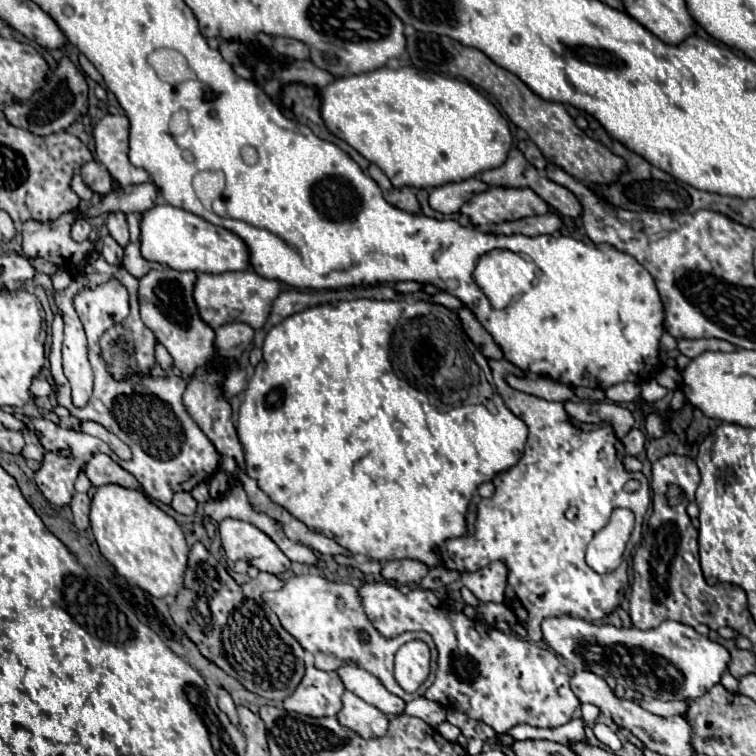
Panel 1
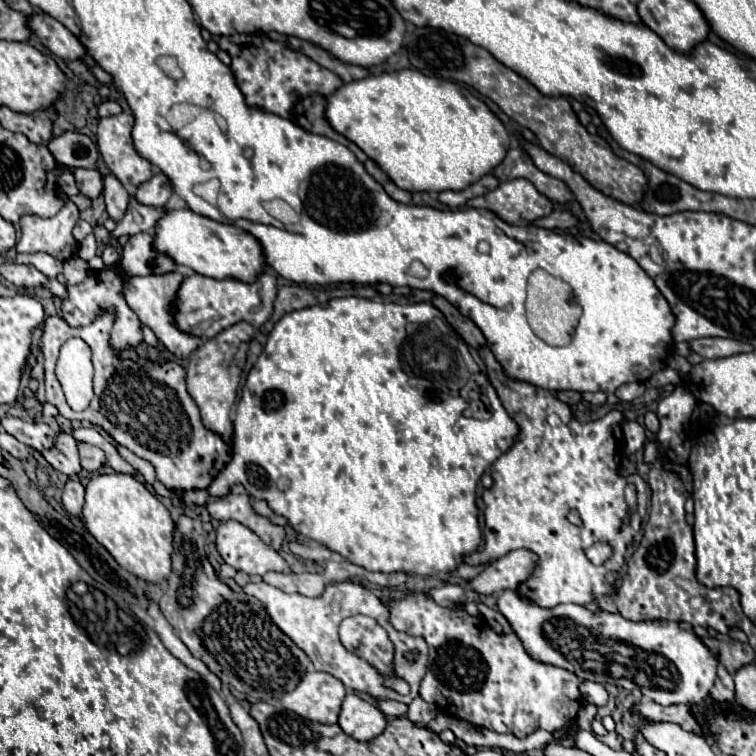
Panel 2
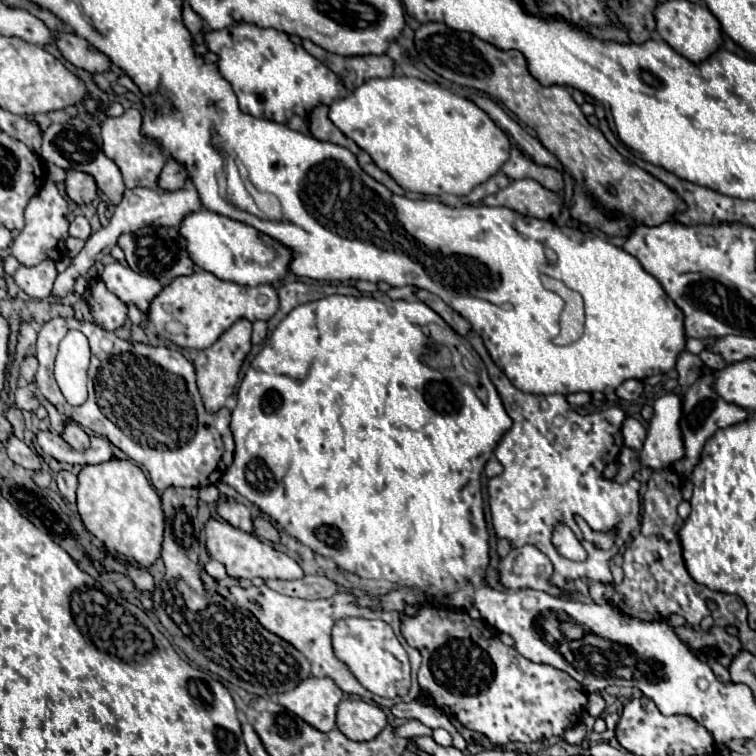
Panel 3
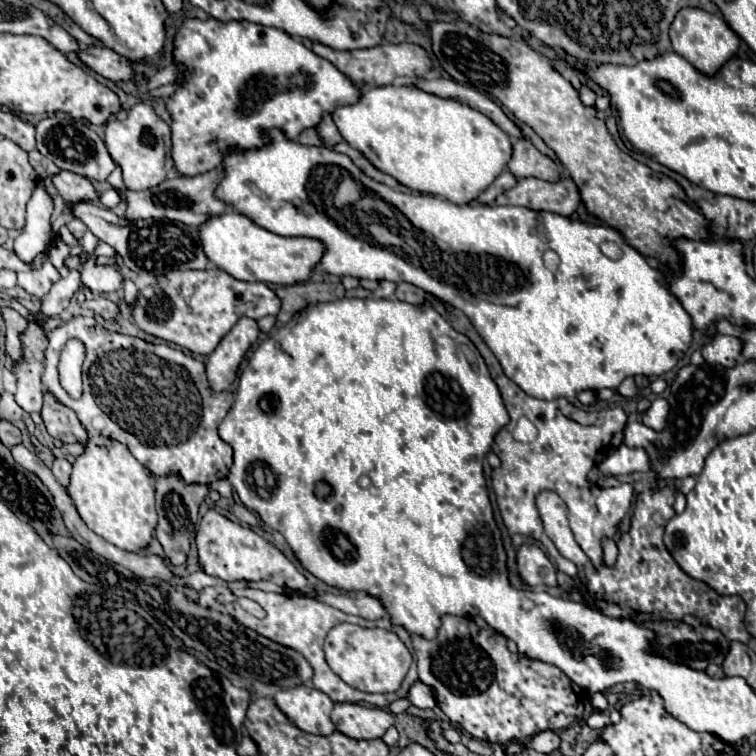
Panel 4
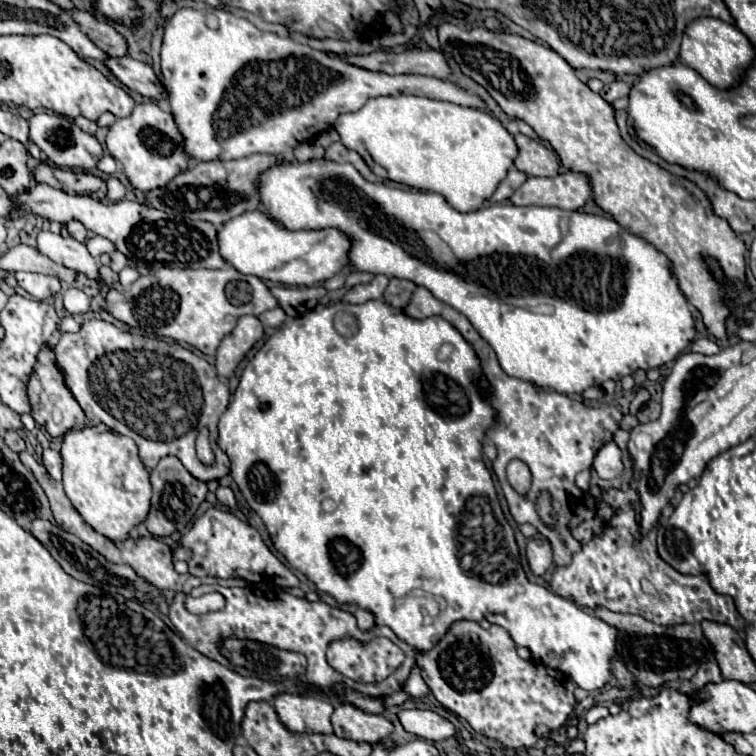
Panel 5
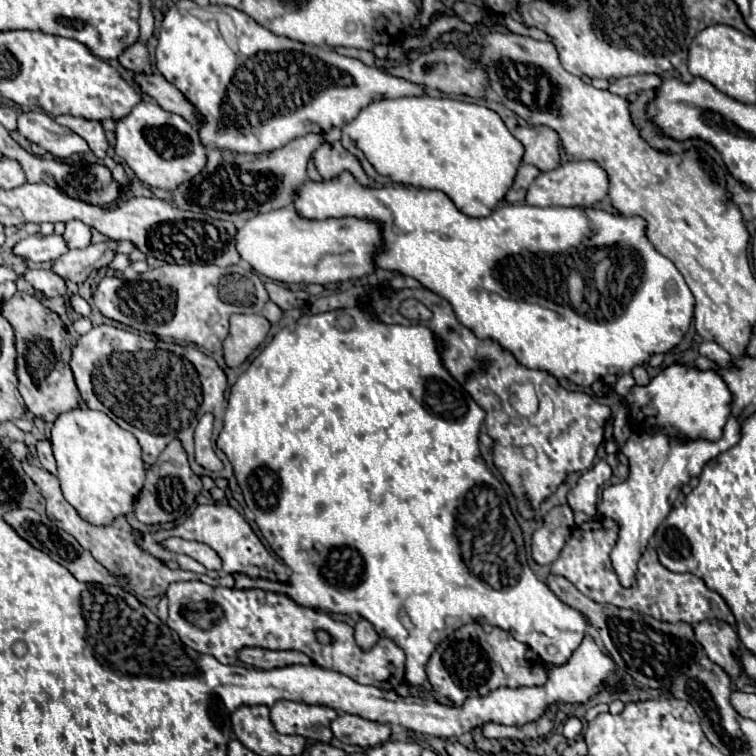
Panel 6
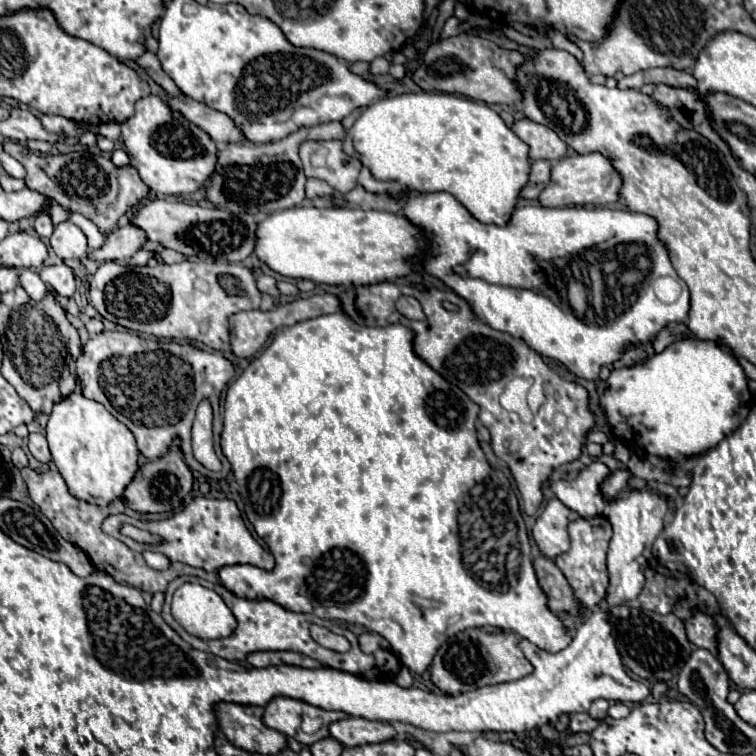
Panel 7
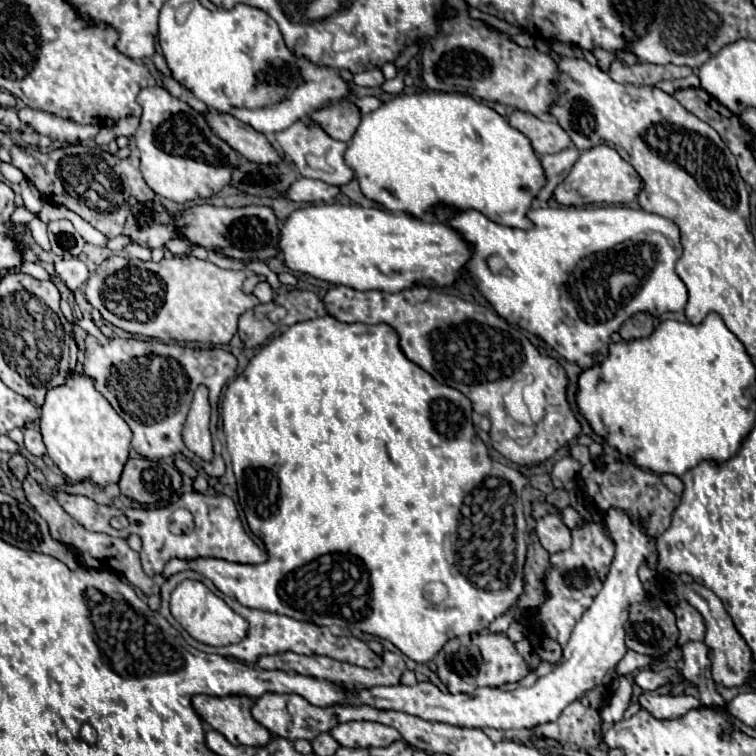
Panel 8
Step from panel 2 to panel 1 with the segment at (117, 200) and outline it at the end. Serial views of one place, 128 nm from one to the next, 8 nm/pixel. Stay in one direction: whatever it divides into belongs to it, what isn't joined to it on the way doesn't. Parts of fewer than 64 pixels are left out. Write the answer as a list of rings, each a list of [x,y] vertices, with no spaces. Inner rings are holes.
[[[110,212],[106,226],[110,230],[110,236],[120,244],[126,246],[128,244],[128,222],[126,222],[126,214],[124,212]]]

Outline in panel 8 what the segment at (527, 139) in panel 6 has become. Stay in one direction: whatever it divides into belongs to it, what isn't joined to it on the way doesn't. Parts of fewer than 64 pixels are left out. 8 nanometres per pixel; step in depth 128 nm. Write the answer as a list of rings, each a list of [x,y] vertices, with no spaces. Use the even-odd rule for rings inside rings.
[[[514,110],[508,116],[508,122],[516,130],[520,130],[522,134],[526,134],[530,138],[532,148],[540,156],[542,154],[556,154],[556,152],[572,146],[570,136],[556,122],[540,120],[534,114],[528,114],[528,112],[522,112],[522,110]]]

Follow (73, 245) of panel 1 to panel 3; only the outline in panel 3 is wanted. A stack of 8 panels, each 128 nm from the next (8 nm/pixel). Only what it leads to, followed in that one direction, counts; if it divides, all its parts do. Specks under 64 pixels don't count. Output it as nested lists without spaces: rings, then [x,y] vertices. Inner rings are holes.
[[[46,182],[44,188],[28,202],[24,218],[26,218],[26,226],[24,230],[14,238],[10,250],[12,256],[22,264],[22,266],[36,266],[42,260],[60,260],[68,254],[66,250],[66,238],[68,238],[68,220],[66,220],[66,212],[68,212],[68,204],[66,200],[60,196],[58,188],[54,186],[54,182]]]

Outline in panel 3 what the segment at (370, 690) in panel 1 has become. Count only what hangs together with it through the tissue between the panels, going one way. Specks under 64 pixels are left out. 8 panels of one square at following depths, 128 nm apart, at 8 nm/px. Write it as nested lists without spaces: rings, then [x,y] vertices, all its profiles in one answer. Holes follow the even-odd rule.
[[[412,700],[412,702],[408,702],[408,704],[400,702],[400,704],[392,706],[392,714],[394,714],[396,718],[416,718],[416,720],[420,720],[422,724],[426,724],[426,726],[432,728],[432,730],[434,730],[434,728],[444,728],[444,730],[448,730],[448,732],[454,736],[454,746],[456,746],[456,748],[460,748],[460,750],[466,748],[464,738],[456,734],[454,726],[452,726],[450,720],[448,720],[448,716],[446,716],[440,708],[436,708],[434,704],[424,706],[424,704],[418,704],[416,700]]]

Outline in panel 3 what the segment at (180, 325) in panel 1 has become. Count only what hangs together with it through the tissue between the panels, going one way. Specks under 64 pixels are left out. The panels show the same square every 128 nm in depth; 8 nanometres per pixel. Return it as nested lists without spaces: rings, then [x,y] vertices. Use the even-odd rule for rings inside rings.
[[[118,262],[106,264],[100,280],[124,304],[136,304],[142,312],[148,310],[150,300],[162,290],[162,284],[156,278],[140,276]]]

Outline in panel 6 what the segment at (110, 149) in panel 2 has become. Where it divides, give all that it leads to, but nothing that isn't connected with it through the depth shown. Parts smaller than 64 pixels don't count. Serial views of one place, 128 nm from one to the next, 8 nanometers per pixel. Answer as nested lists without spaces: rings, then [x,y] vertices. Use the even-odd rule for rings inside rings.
[[[154,100],[138,102],[132,112],[118,122],[114,148],[142,182],[162,190],[176,190],[200,174],[206,164],[206,148],[200,144],[196,126],[178,114],[162,110]]]

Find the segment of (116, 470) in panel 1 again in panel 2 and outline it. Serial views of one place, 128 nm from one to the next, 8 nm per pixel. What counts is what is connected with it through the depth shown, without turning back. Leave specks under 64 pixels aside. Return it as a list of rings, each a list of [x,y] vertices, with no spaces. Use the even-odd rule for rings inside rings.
[[[78,442],[78,454],[84,470],[98,470],[104,464],[104,452],[92,444]]]

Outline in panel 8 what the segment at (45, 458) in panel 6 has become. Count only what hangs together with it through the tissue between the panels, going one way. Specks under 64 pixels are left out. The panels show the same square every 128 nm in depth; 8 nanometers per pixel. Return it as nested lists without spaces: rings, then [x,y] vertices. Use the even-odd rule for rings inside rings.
[[[30,428],[24,430],[24,446],[34,456],[44,456],[44,452],[46,452],[42,436],[40,436],[38,430],[30,430]]]

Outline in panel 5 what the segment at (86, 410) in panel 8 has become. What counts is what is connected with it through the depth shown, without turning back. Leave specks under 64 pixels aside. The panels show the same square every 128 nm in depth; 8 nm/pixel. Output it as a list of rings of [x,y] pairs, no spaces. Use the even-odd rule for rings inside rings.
[[[104,424],[72,428],[62,436],[62,484],[72,506],[86,524],[110,540],[124,540],[150,510],[148,470],[132,438],[112,432]]]

